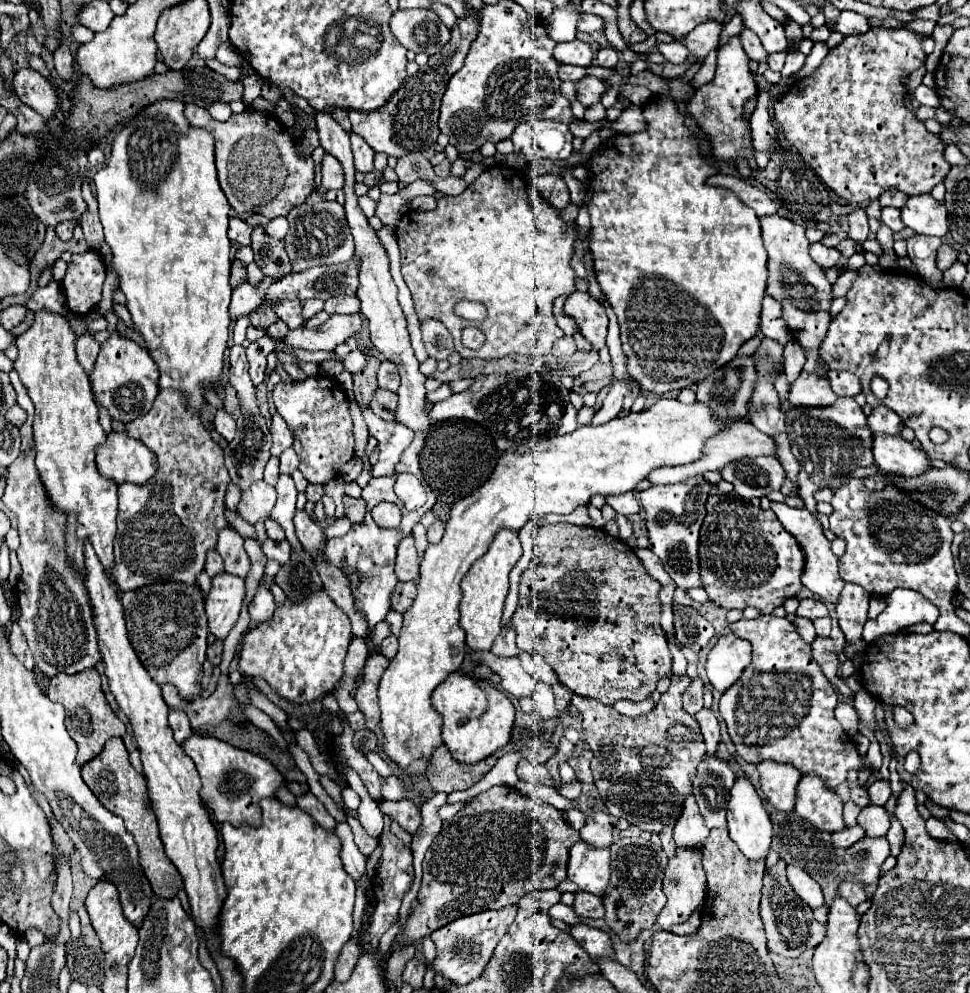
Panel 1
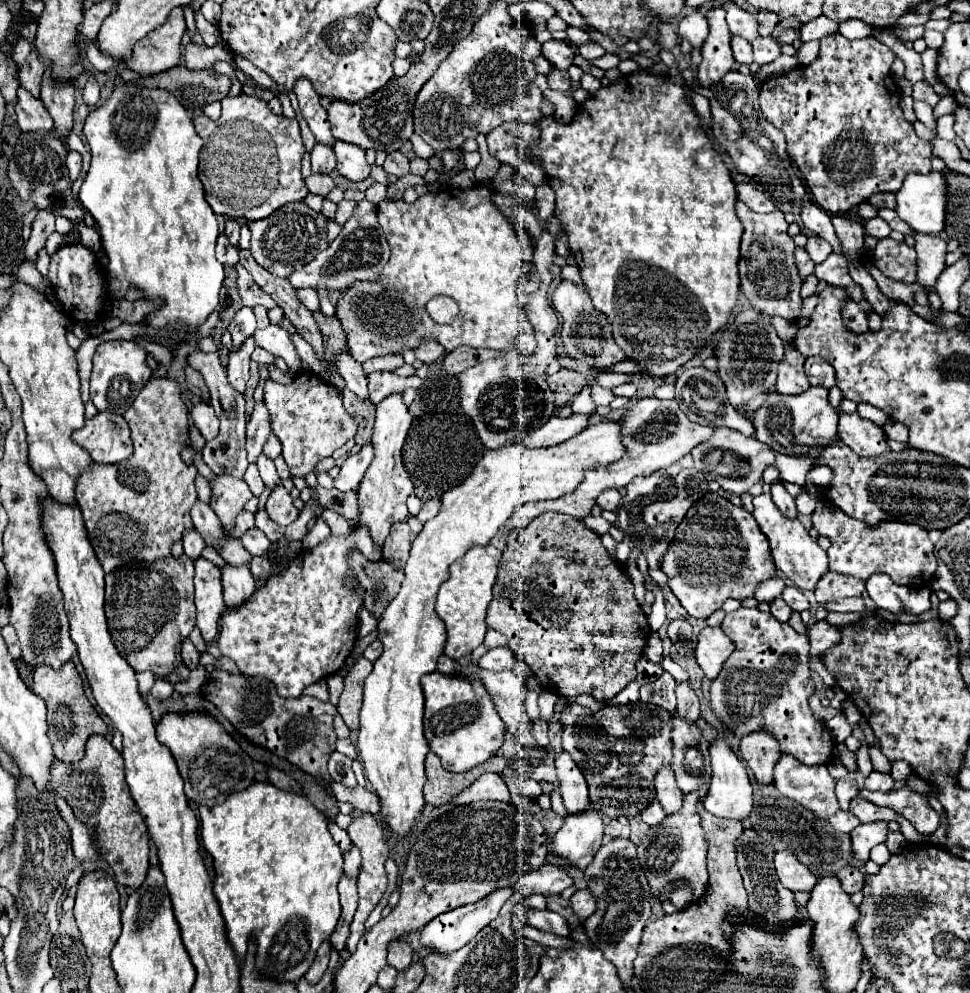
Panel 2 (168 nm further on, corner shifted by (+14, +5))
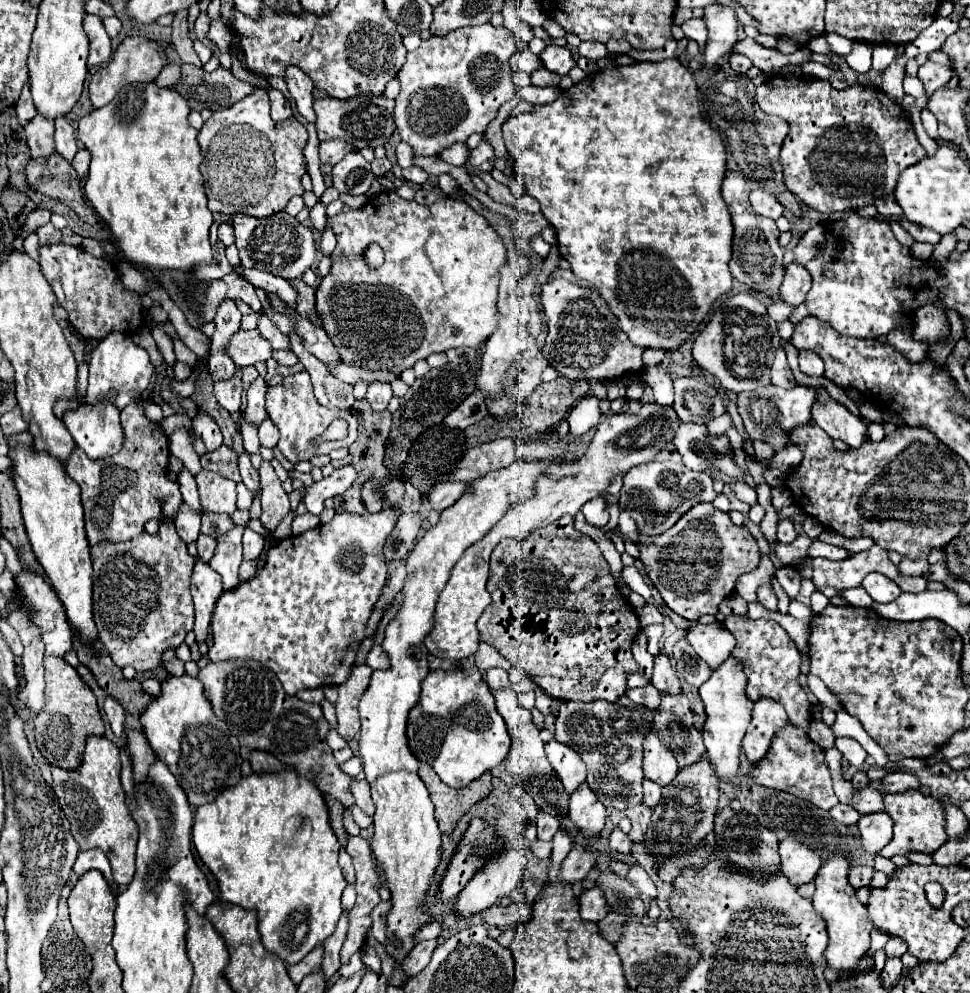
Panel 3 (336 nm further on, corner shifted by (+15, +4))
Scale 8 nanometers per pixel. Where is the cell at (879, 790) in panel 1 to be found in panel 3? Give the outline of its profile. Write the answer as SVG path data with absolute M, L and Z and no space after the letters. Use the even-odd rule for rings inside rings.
M892 771L880 781L880 791L884 793L900 793L904 789L918 789L920 781L914 773L906 771Z

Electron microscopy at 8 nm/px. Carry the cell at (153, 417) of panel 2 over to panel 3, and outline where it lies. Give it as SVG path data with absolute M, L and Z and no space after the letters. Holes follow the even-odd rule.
M142 399L124 407L120 421L126 433L124 451L108 459L94 461L88 459L84 451L74 449L66 463L68 475L82 489L86 535L90 545L98 545L102 541L130 541L144 533L144 525L150 519L172 521L184 503L180 483L172 481L168 475L168 437L156 421L146 417Z

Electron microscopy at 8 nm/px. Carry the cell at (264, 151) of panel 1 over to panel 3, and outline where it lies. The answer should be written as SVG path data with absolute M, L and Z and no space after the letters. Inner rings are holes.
M254 89L254 93L236 101L232 107L214 111L198 133L204 157L200 171L204 177L208 209L230 217L236 213L270 217L282 211L290 197L304 195L300 179L306 173L302 155L306 139L308 133L296 117L280 123L272 121L270 99L264 89Z

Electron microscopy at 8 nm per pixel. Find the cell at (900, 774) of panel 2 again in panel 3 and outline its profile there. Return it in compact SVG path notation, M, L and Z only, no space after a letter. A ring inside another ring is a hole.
M844 709L838 711L836 713L836 721L834 721L834 725L830 729L832 729L834 737L850 737L850 739L856 739L866 749L866 753L870 757L874 757L874 761L876 761L878 767L886 767L888 755L874 743L874 739L870 739L870 735L864 731L862 723L854 715L850 715Z

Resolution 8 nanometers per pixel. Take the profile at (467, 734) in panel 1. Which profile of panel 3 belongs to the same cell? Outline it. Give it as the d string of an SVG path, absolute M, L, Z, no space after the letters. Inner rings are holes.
M476 669L430 671L422 681L416 709L408 715L408 743L420 761L430 763L438 777L454 787L466 787L484 771L494 769L508 755L510 735L494 707L494 695Z

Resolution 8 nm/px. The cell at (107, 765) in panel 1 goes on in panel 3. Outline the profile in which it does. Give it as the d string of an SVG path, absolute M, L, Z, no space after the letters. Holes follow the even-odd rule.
M88 737L82 765L74 771L52 767L52 791L70 821L70 831L82 851L102 849L110 861L114 881L120 887L132 883L136 873L138 823L132 819L126 793L120 783L120 749L106 737Z

